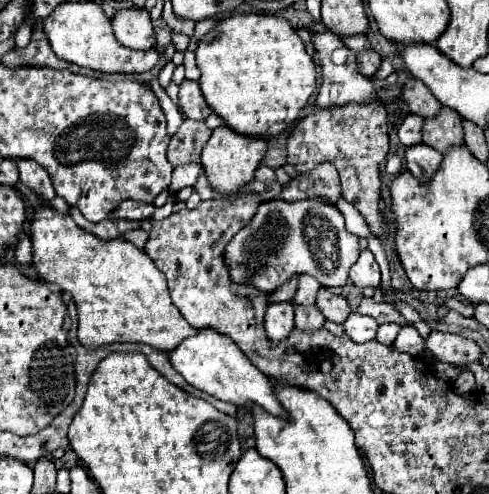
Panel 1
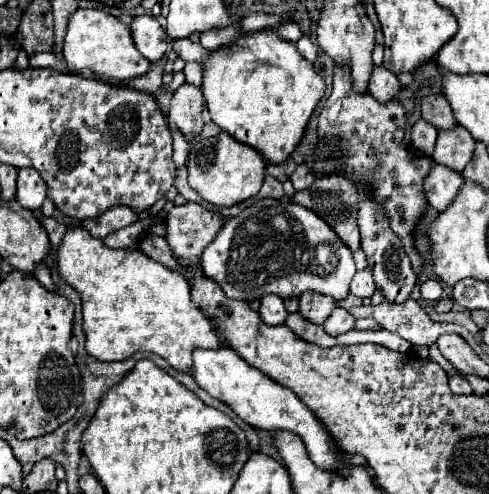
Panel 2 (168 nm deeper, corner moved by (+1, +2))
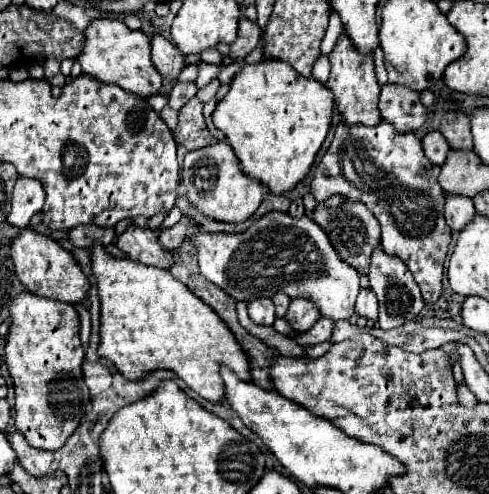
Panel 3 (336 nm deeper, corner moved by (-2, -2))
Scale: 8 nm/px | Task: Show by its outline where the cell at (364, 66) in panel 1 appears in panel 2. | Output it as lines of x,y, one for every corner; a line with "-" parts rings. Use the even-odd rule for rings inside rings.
375,65
371,71
367,89
369,89
369,93
375,93
377,101
389,101
389,99
397,97
401,85
389,69
385,69
383,65

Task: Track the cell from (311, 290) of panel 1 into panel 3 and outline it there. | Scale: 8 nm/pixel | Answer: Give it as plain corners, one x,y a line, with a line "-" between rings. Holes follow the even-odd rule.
276,293
272,297
272,301
276,305
276,317
284,317
284,313
286,313
286,309
290,305
290,297
286,297
286,293

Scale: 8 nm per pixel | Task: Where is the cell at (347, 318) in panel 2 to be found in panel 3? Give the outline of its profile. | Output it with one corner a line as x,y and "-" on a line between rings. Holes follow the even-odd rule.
320,317
312,329
304,331
304,333
298,333
294,337
294,341
298,341
300,347
312,347
312,345
318,345
318,343
324,343
330,339
330,333
332,333
332,327
334,323
328,319
328,317

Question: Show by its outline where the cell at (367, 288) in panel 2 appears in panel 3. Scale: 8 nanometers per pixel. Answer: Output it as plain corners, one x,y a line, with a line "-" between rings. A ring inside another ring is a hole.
362,289
358,293
354,313
358,317
366,317
370,321
376,321
378,319
378,299
376,299
376,295
370,289

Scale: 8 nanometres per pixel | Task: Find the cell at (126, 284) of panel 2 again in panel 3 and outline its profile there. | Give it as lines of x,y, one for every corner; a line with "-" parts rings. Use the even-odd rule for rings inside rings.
94,245
90,253
94,277
98,283
98,295
102,303
98,355
112,361
122,377
130,381
142,381
156,369
170,369
190,389
194,389
200,397
204,397
210,403
224,403
226,399
224,381
220,375
222,365
232,369
242,381
252,381
250,361
234,333
224,325
224,321
214,313
214,309
210,309
202,299
194,297
194,293
186,291
186,287
178,279
174,279
168,269
142,265
140,261
132,259
114,259
100,245

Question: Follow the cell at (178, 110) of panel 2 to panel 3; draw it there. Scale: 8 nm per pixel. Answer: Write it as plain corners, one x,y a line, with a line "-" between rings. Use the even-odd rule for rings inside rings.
192,97
178,113
178,125
174,129
174,137
176,143
184,145
188,151
202,149
206,145
216,143
216,139
206,129
202,107
204,105
196,97

